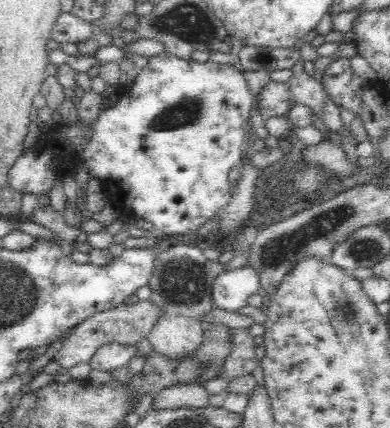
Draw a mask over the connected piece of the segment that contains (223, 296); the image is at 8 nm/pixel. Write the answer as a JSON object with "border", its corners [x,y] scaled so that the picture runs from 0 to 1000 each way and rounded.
{"border":[[[646,619],[577,631],[549,654],[544,713],[554,722],[608,729],[636,713],[636,696],[667,680],[664,633]]]}

